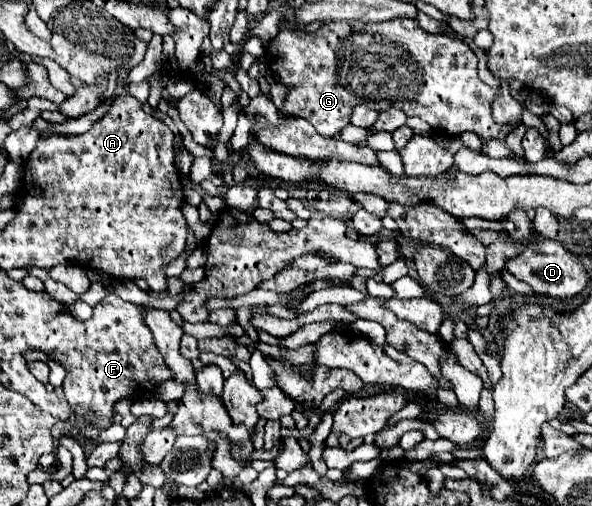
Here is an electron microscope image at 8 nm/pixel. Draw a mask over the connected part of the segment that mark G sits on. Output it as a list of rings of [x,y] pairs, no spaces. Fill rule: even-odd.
[[[395,19],[373,25],[361,21],[329,21],[315,33],[281,31],[273,41],[269,41],[265,59],[269,69],[275,71],[287,87],[287,97],[279,113],[309,119],[323,137],[333,137],[337,131],[347,127],[353,107],[361,103],[375,111],[387,111],[391,107],[401,109],[407,117],[421,117],[437,133],[473,131],[483,141],[505,139],[509,133],[509,127],[501,127],[491,115],[491,101],[497,97],[499,89],[491,89],[477,77],[475,53],[459,39],[423,31],[413,19]]]

